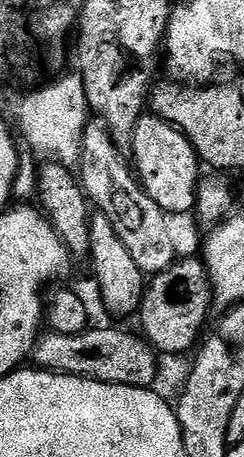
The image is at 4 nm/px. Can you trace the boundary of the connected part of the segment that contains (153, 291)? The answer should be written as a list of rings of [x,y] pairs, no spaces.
[[[180,257],[172,266],[154,275],[146,283],[137,321],[143,325],[142,333],[147,341],[160,355],[183,354],[186,350],[196,349],[208,325],[207,317],[210,316],[211,310],[213,311],[211,277],[202,257]]]

